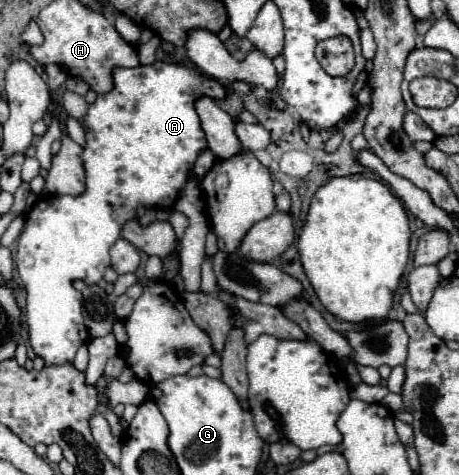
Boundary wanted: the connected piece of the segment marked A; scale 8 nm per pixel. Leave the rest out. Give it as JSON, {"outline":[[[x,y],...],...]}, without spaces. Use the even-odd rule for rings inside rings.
{"outline":[[[156,60],[148,66],[140,64],[136,68],[114,68],[112,78],[112,92],[98,94],[96,102],[88,106],[86,116],[80,118],[86,136],[86,146],[82,150],[86,190],[78,196],[40,198],[28,212],[24,230],[18,238],[16,268],[28,292],[26,324],[30,346],[44,358],[46,366],[72,362],[76,350],[90,338],[82,320],[82,292],[78,292],[72,282],[84,280],[92,286],[102,280],[104,270],[110,266],[108,252],[112,244],[120,238],[124,224],[138,218],[136,210],[140,206],[172,208],[176,204],[196,158],[206,150],[206,134],[202,132],[194,102],[202,96],[210,96],[214,100],[226,98],[226,88],[220,82],[210,80],[190,64]]]}

